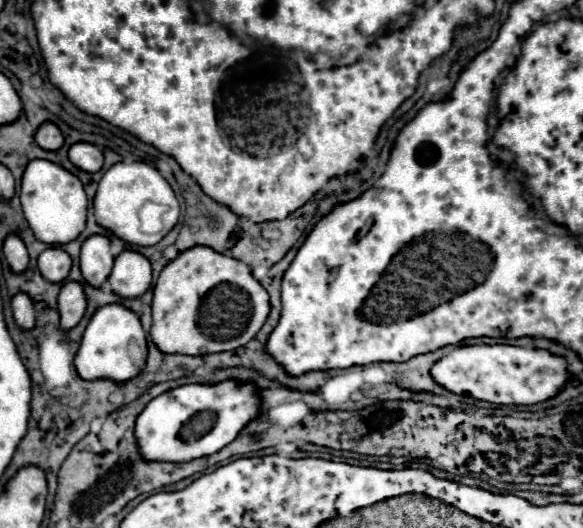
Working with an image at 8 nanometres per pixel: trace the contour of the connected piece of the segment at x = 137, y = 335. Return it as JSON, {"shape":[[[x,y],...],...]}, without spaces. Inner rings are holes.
{"shape":[[[110,303],[98,307],[90,319],[74,365],[82,379],[114,379],[124,383],[144,369],[146,353],[146,333],[136,313],[120,303]]]}

